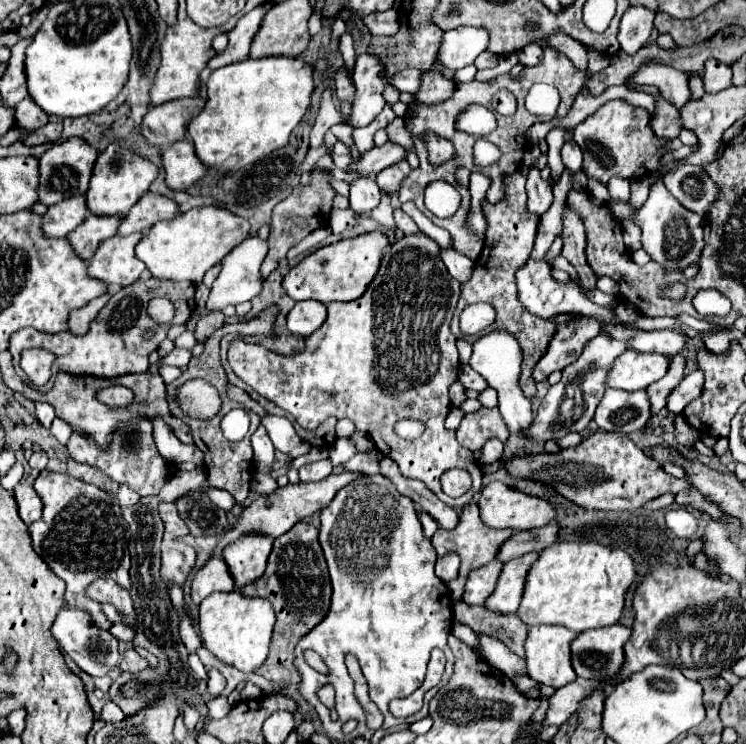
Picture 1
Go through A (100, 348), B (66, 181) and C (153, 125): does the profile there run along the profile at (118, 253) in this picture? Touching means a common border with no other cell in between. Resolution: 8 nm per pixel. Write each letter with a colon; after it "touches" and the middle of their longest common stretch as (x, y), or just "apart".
A: touches (129, 284)
B: apart
C: apart

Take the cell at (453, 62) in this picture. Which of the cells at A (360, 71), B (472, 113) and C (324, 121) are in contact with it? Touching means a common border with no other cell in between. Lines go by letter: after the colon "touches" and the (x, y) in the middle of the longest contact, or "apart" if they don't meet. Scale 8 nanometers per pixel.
A: apart
B: apart
C: apart

